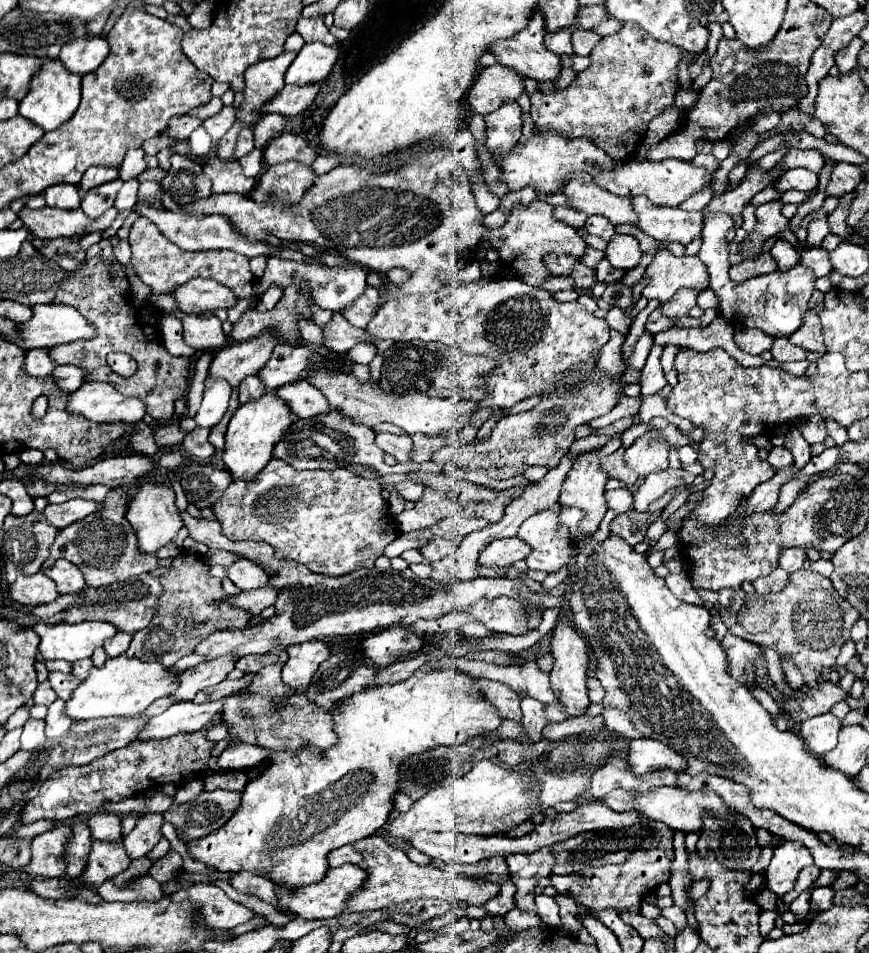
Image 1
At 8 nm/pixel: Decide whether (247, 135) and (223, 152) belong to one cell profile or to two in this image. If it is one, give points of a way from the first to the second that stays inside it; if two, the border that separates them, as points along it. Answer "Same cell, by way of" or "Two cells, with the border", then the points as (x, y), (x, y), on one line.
Two cells, with the border (236, 159), (234, 157), (234, 153), (235, 148), (237, 147), (239, 134), (244, 129), (248, 129), (249, 126)

